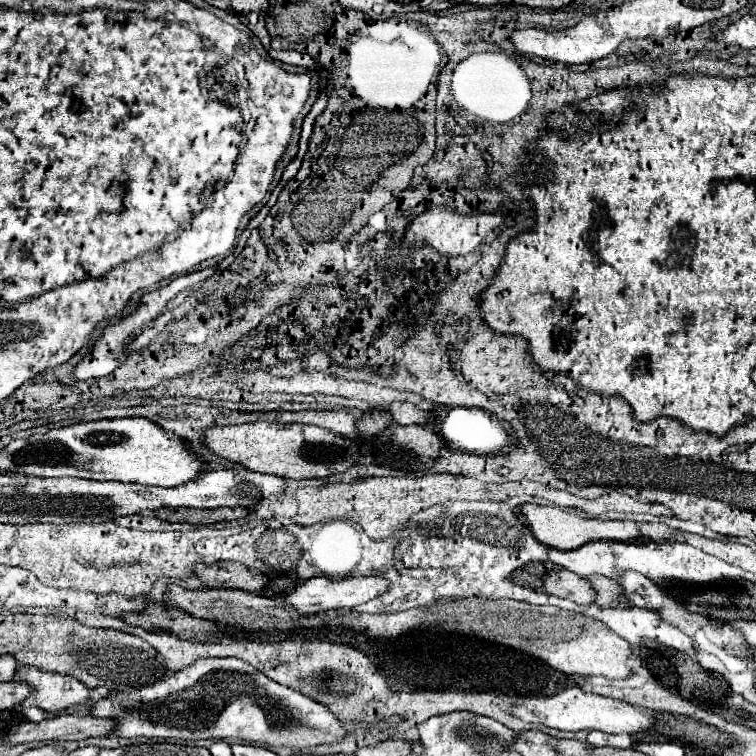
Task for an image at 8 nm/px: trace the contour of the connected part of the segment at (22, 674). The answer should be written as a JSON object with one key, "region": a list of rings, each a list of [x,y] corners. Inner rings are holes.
{"region":[[[21,666],[13,680],[19,680],[33,688],[21,706],[37,706],[45,712],[65,710],[73,704],[85,704],[89,700],[89,688],[73,676],[57,672],[45,672],[37,666]]]}

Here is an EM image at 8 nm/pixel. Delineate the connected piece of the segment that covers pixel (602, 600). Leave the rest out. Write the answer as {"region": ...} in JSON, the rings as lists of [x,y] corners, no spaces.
{"region":[[[593,574],[593,578],[587,578],[597,592],[595,602],[599,606],[629,606],[629,600],[621,592],[621,586],[613,578],[605,578],[601,574]]]}

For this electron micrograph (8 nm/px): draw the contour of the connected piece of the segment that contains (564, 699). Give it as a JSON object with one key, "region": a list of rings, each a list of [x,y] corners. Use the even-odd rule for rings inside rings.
{"region":[[[579,686],[565,688],[553,696],[523,696],[517,704],[511,706],[511,714],[525,722],[545,724],[549,728],[557,728],[565,732],[601,730],[607,734],[621,734],[621,732],[635,734],[635,732],[645,732],[653,726],[653,716],[649,712],[641,712],[623,700],[583,692]]]}

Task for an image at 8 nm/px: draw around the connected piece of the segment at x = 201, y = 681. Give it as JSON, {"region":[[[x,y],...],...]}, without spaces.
{"region":[[[201,658],[191,666],[177,670],[171,676],[163,676],[161,680],[131,688],[125,692],[111,692],[107,698],[89,702],[89,716],[95,718],[111,718],[115,720],[113,734],[117,738],[181,738],[181,740],[243,740],[249,744],[261,746],[291,746],[305,748],[317,744],[335,744],[345,736],[343,724],[329,712],[327,706],[311,700],[309,696],[291,690],[287,686],[277,684],[267,678],[263,672],[253,668],[251,664],[237,658]]]}

